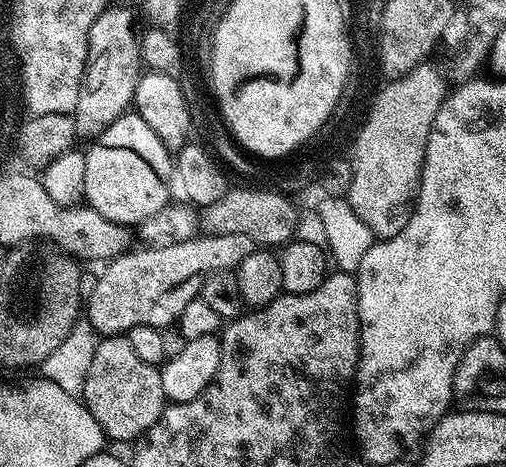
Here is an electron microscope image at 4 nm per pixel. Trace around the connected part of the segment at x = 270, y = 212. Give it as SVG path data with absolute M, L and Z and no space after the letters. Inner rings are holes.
M259 186L229 187L218 202L199 209L198 228L209 236L222 234L246 234L256 246L283 246L293 239L298 225L296 207L290 201L280 200L281 195L268 193ZM276 244L276 245L272 245Z

